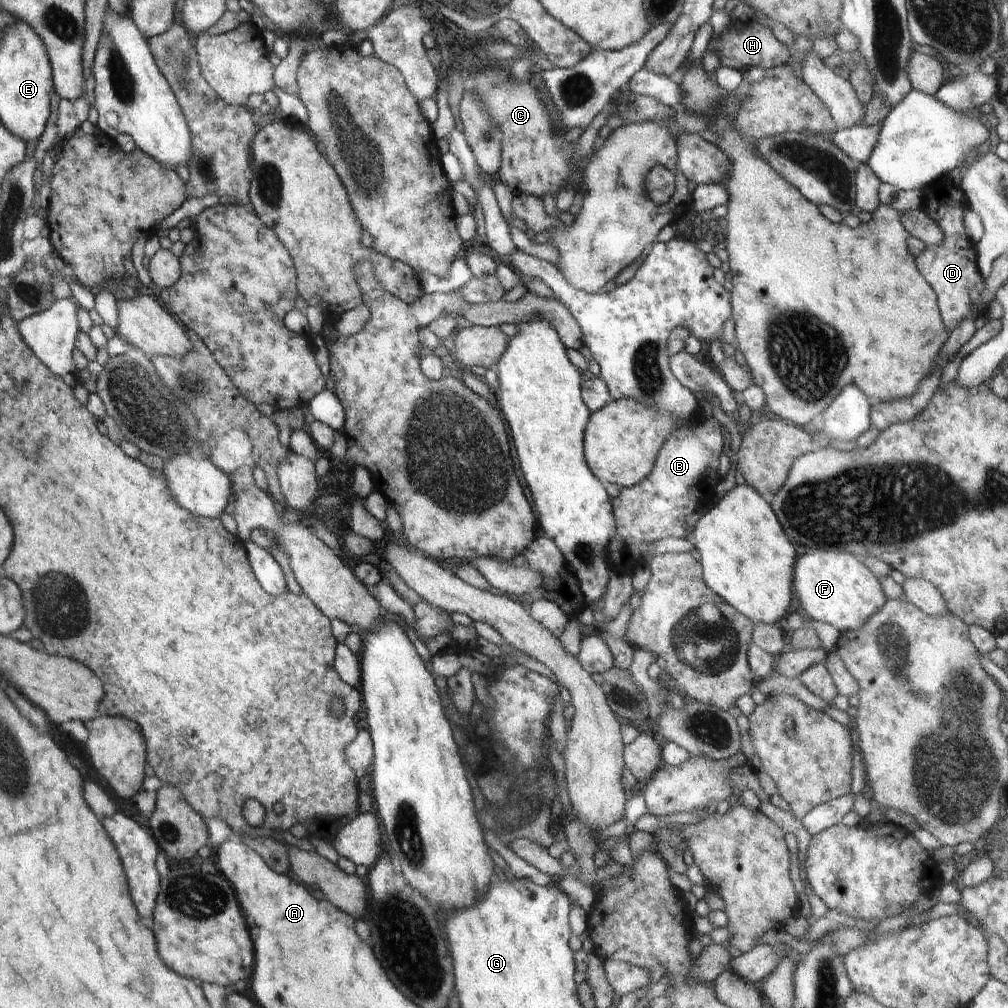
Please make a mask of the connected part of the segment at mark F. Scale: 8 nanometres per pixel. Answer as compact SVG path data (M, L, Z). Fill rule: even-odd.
M812 550L797 558L792 576L800 609L808 617L826 622L839 632L858 630L887 602L882 586L864 562L846 551Z

